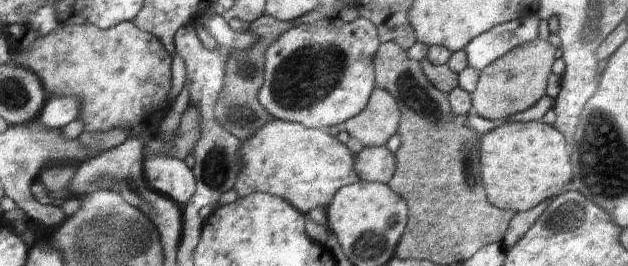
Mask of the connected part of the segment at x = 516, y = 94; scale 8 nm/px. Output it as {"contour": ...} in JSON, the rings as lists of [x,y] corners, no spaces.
{"contour":[[[535,39],[513,48],[481,71],[479,84],[471,94],[472,113],[491,120],[505,120],[515,112],[523,112],[533,106],[547,88],[551,66],[555,62],[555,47],[547,40]]]}

